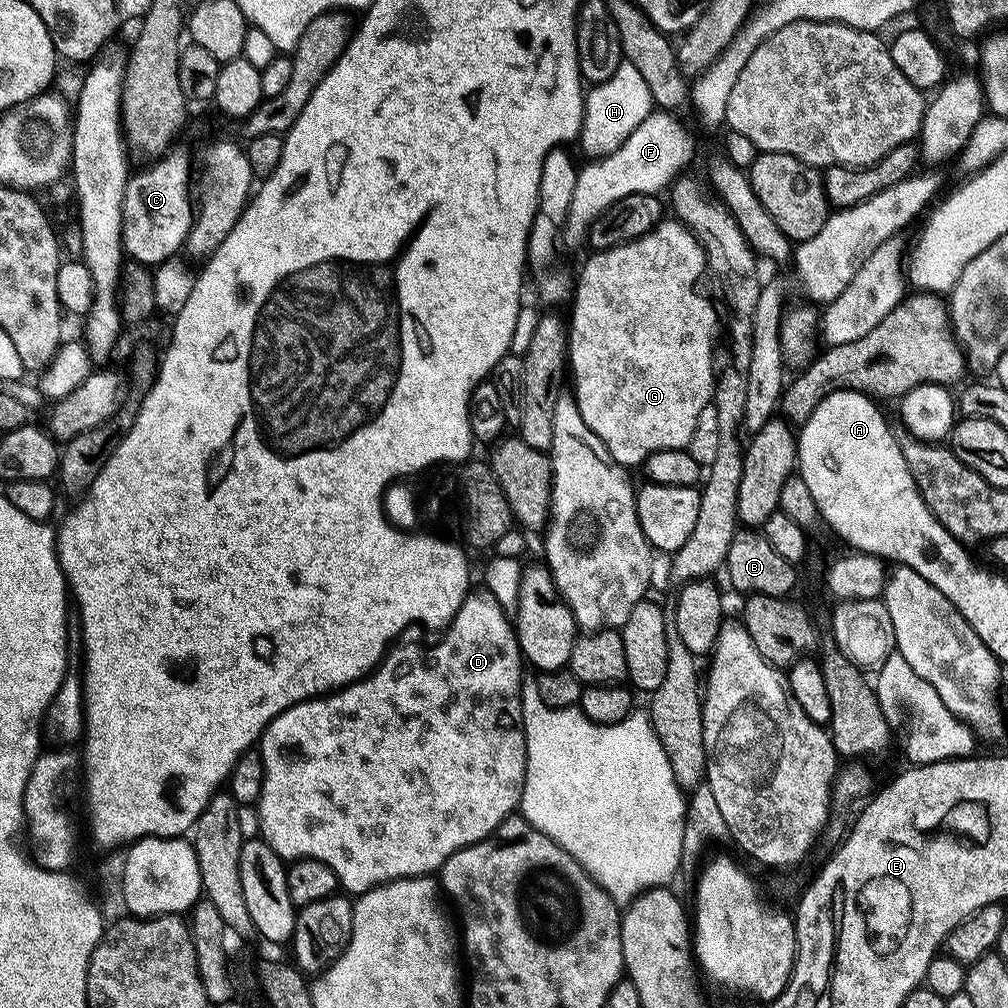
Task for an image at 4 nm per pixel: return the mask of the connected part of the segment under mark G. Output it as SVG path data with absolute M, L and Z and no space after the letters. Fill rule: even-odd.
M665 219L653 232L638 238L629 244L618 246L614 250L606 250L589 255L584 269L580 272L580 280L574 284L574 303L572 308L572 320L570 318L570 339L568 351L570 353L570 376L576 383L574 395L578 410L582 410L582 418L586 426L602 438L606 450L615 458L622 467L629 470L644 466L652 455L660 451L682 451L690 446L690 438L694 438L694 430L698 430L698 418L702 410L713 407L716 395L716 331L721 331L722 316L716 313L716 308L700 293L700 283L706 280L708 270L708 259L704 253L704 247L695 232L685 228L683 224L675 219Z

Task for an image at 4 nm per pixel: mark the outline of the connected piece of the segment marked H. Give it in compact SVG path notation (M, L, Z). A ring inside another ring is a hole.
M624 62L616 74L605 84L595 85L587 93L584 102L584 130L579 143L584 144L588 158L599 158L614 154L646 118L654 111L650 87L634 65Z

